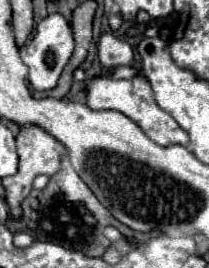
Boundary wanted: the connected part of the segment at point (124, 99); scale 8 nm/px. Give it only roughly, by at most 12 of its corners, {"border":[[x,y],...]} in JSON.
{"border":[[98,76],[86,86],[92,110],[118,110],[160,146],[188,134],[156,104],[144,76]]}

